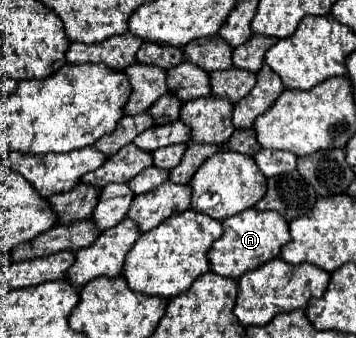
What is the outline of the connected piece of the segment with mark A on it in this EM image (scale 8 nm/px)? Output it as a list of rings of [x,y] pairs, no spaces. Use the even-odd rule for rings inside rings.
[[[248,208],[236,216],[230,216],[222,222],[224,234],[210,246],[208,250],[208,262],[210,270],[220,276],[228,278],[240,278],[244,272],[258,268],[260,264],[276,258],[280,254],[280,248],[290,240],[288,234],[288,222],[274,212],[258,212],[256,208]]]

